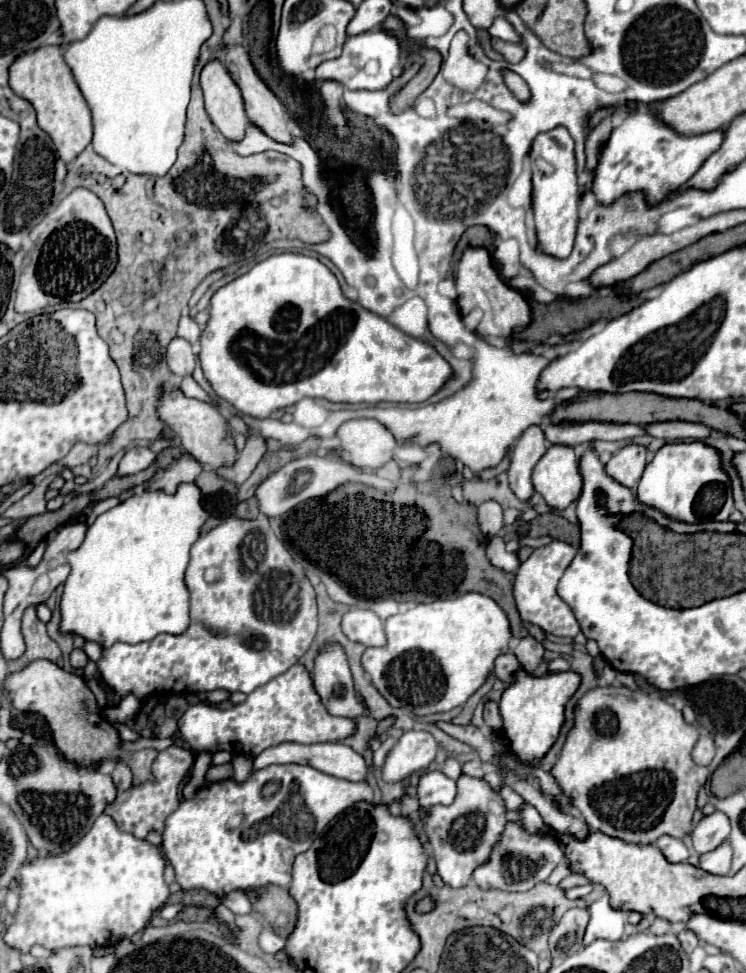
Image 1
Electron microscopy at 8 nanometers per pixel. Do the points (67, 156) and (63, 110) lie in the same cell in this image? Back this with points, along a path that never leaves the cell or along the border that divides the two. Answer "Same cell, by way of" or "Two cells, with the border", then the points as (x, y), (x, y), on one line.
Same cell, by way of (71, 133)

